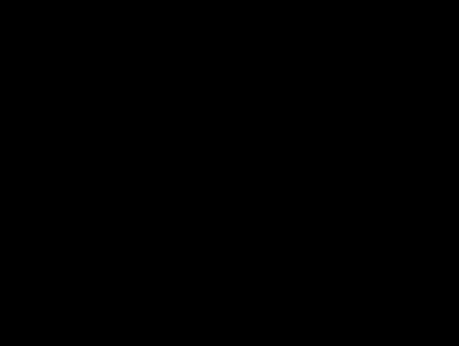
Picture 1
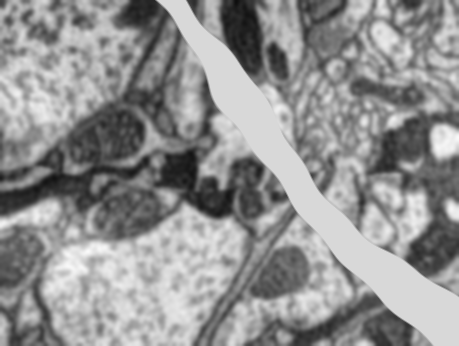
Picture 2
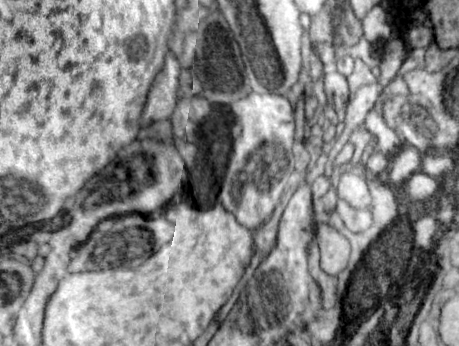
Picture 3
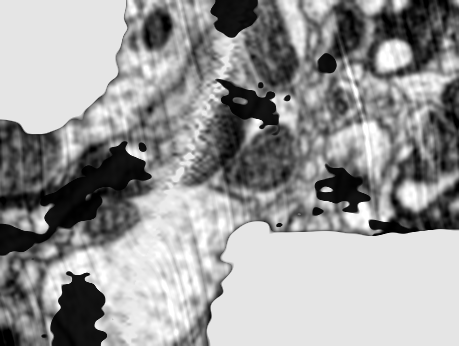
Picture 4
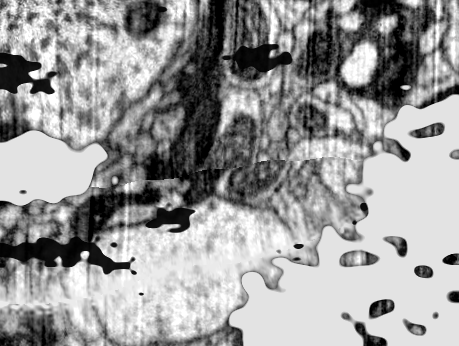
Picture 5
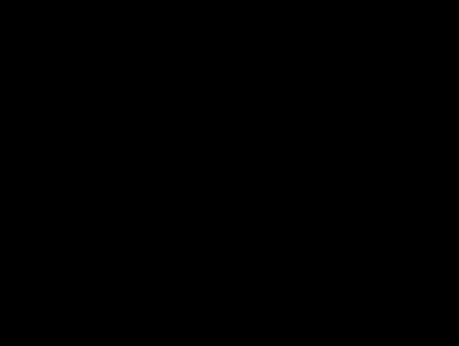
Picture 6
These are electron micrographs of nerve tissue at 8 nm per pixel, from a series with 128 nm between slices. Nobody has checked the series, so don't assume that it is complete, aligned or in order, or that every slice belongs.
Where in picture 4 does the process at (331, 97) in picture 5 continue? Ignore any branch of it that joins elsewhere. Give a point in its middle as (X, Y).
(354, 72)

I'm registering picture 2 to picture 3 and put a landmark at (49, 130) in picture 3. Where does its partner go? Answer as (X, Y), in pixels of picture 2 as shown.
(41, 76)

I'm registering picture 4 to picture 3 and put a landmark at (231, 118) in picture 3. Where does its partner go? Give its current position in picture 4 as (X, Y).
(234, 125)

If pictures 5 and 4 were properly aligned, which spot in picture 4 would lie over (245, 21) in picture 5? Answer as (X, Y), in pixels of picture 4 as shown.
(265, 7)

